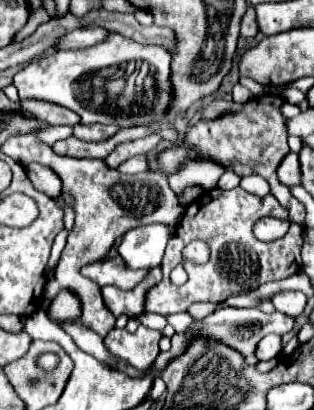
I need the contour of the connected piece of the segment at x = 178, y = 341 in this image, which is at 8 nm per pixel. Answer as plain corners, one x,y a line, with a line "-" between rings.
224,305
222,309
218,309
218,311
214,311
212,315
204,317
202,321
196,321
196,323
190,327
190,331
188,331
186,335
176,333
176,335
172,337
172,349
170,349
168,353
160,353
160,355
158,355
158,359
156,359
156,363
154,363
152,367
154,367
154,369
162,369
162,367
166,367
166,363
168,363
172,357
176,357
178,353
182,353
182,351
184,351
184,347
186,347
188,339
190,339
190,337
194,337
194,335
214,337
214,339
218,339
218,341
222,341
222,343
230,345
232,349
240,351
244,357
248,357
248,355
252,355
252,353
256,351
256,345
258,345
258,341
260,341
264,335
268,335
268,333
284,335
284,333
292,331
292,327
294,327
294,317
288,317
288,315
278,313
278,311
274,311
274,313
266,315
266,313
258,311
258,309
234,309
234,307

